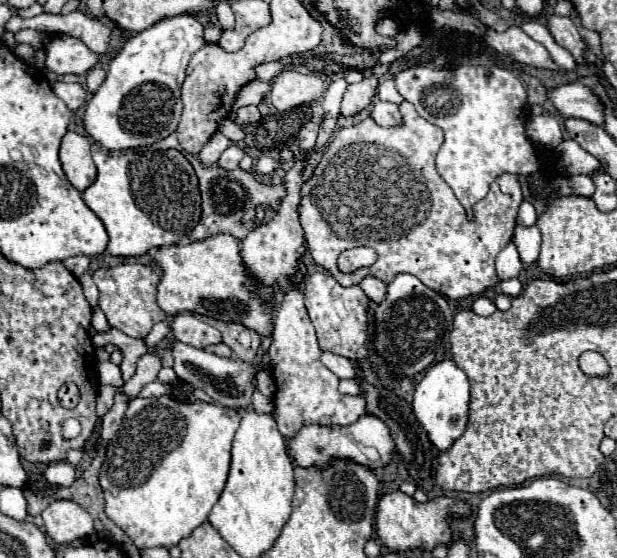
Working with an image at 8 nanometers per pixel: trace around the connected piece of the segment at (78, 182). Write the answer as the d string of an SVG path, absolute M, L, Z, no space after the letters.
M67 132L61 140L59 160L67 180L83 192L89 184L93 184L97 176L97 168L91 160L91 146L89 140L77 132Z

